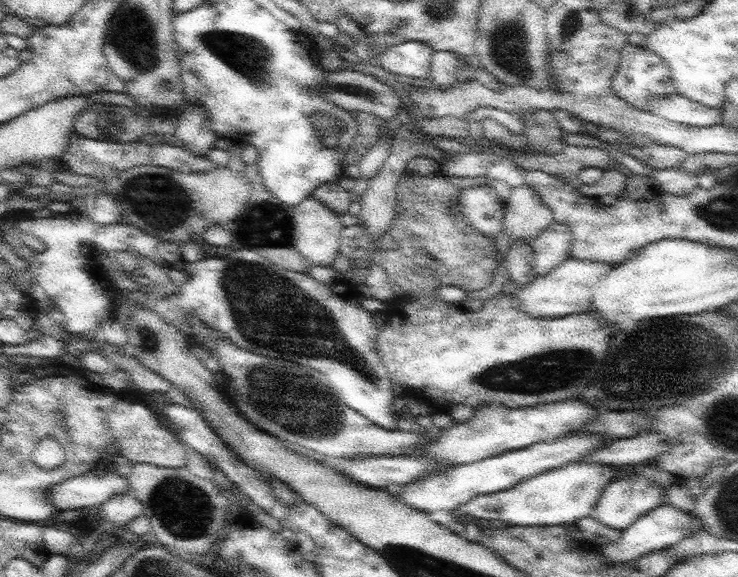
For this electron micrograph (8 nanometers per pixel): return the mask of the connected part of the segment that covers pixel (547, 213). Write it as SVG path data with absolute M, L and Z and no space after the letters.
M523 184L511 190L509 198L505 201L503 222L503 229L510 239L509 242L516 242L518 240L531 244L554 221L552 209L531 186Z

